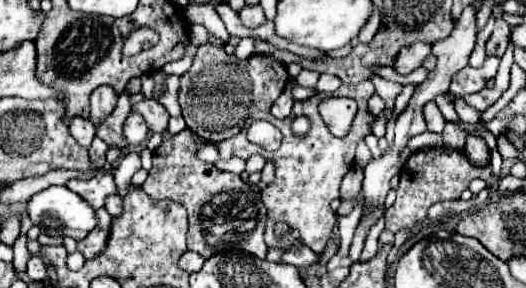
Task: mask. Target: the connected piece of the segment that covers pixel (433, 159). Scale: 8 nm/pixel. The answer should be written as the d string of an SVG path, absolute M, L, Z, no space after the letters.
M423 147L423 149L415 151L401 169L401 181L399 181L399 187L397 187L397 201L387 209L385 227L395 233L401 227L415 225L417 221L427 217L427 209L433 203L459 199L461 193L469 187L469 183L477 177L487 181L489 187L493 183L497 183L497 177L491 175L489 165L479 169L479 167L471 165L461 151L453 151L453 149L447 149L447 147Z

